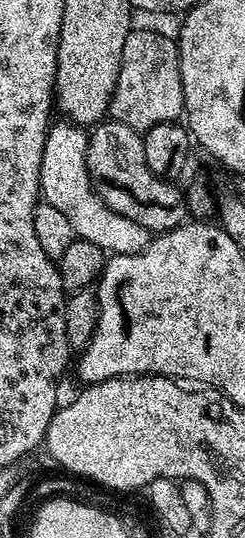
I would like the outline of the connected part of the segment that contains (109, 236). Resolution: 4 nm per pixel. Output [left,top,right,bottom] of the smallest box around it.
[40,120,151,255]

